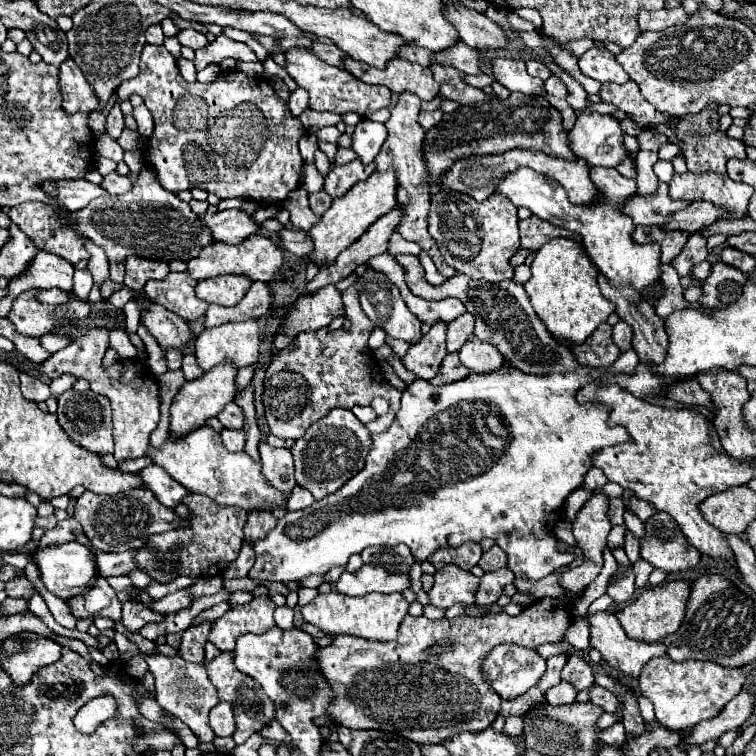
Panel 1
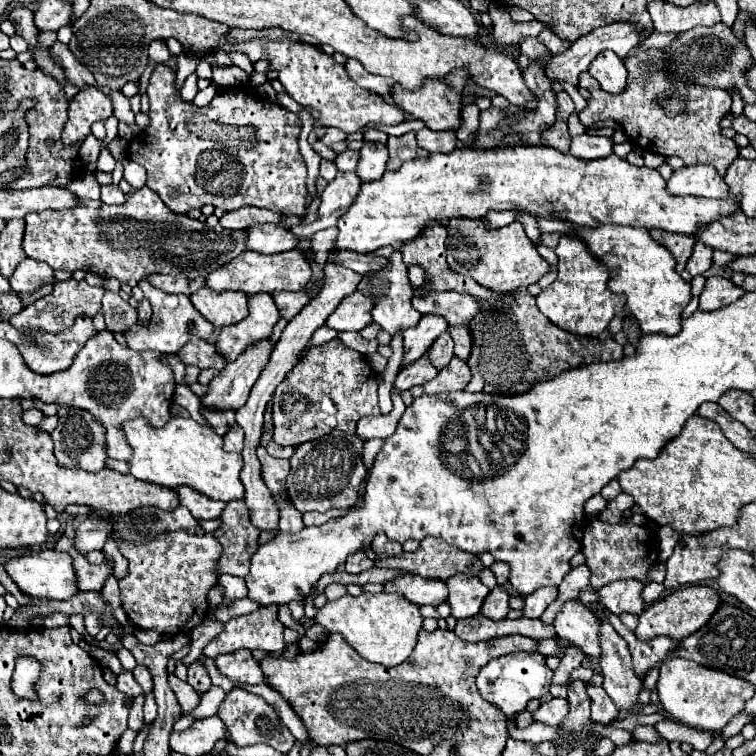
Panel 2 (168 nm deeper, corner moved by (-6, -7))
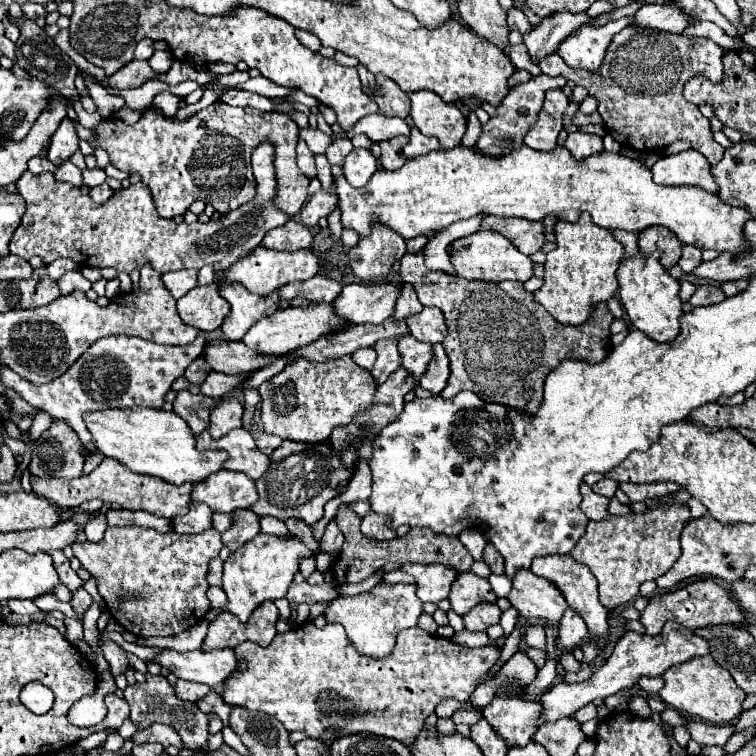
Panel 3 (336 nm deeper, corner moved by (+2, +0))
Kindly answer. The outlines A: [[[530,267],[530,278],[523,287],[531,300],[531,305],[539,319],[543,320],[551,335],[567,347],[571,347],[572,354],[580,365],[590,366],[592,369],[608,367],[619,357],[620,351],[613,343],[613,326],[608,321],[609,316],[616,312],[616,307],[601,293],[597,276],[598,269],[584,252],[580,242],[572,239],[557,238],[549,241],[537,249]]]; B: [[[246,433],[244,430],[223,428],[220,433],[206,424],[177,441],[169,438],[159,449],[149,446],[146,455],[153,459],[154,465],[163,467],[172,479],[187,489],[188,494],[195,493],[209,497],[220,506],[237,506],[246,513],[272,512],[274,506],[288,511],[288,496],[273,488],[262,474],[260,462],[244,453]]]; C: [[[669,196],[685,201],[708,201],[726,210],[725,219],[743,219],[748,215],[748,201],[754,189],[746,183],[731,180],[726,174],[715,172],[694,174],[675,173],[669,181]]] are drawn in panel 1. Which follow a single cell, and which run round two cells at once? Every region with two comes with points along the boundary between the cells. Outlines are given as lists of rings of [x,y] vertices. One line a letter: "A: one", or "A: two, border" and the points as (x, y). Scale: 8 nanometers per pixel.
A: two, border (605, 322), (583, 341), (579, 343), (565, 341), (563, 343)
B: two, border (220, 433), (221, 442), (230, 451), (243, 452)
C: one

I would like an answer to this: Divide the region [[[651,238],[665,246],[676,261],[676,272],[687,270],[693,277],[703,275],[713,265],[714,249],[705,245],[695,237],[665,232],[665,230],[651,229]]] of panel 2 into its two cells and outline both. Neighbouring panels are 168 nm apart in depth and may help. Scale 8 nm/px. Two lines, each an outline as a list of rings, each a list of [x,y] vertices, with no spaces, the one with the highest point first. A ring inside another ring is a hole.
[[[651,229],[650,235],[653,240],[671,252],[676,261],[676,272],[683,272],[691,254],[693,254],[696,243],[695,237],[665,232],[665,230],[660,229]]]
[[[696,240],[693,254],[691,254],[686,265],[686,270],[691,276],[697,277],[703,275],[707,270],[710,270],[713,265],[713,251],[714,249],[705,245],[701,240]]]

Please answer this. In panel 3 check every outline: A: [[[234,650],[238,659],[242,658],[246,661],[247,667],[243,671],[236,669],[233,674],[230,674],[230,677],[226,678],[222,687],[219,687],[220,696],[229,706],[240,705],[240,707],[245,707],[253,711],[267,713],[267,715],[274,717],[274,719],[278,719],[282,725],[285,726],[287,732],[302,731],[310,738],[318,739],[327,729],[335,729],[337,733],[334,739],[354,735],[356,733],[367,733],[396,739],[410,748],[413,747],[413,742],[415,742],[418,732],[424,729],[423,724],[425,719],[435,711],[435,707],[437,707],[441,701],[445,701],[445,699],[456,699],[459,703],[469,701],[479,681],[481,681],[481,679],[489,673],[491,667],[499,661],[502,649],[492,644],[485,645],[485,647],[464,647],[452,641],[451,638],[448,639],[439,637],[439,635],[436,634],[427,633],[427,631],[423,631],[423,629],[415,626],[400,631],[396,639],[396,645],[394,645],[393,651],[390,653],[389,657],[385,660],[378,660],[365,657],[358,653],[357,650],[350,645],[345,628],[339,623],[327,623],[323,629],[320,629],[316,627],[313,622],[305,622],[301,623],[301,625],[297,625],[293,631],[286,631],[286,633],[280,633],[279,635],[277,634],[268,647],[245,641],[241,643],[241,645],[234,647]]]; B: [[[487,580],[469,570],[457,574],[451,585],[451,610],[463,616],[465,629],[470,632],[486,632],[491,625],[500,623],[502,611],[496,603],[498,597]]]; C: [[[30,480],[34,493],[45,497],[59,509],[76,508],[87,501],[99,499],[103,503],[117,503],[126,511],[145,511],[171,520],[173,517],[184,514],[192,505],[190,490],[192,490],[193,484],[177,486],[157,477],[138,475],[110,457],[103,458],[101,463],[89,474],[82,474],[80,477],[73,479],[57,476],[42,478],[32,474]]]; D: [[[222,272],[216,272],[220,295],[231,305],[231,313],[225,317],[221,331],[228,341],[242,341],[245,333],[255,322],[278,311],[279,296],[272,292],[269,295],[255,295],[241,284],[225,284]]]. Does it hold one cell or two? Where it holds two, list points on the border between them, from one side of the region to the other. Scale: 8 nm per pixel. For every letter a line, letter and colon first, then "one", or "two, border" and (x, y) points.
A: one
B: two, border (495, 603), (488, 601), (480, 602), (462, 615)
C: one
D: one

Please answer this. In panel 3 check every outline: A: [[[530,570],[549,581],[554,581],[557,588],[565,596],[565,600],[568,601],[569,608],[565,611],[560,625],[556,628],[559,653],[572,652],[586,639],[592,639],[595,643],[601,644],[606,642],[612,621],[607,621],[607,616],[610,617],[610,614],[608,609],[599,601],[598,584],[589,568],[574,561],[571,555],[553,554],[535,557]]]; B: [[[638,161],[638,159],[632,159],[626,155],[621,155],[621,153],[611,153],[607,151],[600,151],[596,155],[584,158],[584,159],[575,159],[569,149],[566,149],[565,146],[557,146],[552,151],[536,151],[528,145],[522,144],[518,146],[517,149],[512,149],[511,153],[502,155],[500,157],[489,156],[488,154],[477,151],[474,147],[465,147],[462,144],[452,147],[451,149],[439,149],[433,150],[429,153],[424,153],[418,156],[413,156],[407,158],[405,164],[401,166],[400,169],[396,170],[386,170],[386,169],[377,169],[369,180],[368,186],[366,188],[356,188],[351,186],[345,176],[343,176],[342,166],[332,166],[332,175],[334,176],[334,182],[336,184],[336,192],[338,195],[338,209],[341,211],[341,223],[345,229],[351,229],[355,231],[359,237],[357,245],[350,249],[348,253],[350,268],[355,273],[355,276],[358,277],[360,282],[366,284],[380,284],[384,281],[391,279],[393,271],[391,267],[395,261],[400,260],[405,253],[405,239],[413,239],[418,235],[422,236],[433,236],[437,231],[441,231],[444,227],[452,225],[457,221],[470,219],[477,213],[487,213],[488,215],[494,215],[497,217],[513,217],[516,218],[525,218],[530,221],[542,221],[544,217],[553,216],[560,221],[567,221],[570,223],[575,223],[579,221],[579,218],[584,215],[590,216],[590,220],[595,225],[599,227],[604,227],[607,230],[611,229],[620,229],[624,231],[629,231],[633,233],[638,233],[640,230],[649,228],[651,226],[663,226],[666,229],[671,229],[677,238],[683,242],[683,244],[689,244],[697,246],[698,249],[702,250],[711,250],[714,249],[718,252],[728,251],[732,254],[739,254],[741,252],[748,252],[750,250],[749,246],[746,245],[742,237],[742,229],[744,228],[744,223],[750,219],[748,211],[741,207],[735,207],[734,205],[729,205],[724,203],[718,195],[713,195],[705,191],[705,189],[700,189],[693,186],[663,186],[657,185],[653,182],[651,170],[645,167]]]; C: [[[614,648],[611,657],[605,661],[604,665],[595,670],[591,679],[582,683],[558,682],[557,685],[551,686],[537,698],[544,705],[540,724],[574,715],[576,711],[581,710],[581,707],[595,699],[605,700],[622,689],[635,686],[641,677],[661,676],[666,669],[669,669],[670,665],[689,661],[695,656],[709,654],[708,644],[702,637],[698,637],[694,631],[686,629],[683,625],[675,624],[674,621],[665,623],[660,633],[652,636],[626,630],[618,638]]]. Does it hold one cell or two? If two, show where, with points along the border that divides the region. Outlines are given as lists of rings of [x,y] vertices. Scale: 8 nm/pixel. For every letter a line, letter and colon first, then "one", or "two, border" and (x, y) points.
A: two, border (569, 608), (575, 611), (584, 622), (589, 638)
B: two, border (360, 237), (369, 234), (371, 227), (377, 222), (396, 232), (404, 239)
C: one

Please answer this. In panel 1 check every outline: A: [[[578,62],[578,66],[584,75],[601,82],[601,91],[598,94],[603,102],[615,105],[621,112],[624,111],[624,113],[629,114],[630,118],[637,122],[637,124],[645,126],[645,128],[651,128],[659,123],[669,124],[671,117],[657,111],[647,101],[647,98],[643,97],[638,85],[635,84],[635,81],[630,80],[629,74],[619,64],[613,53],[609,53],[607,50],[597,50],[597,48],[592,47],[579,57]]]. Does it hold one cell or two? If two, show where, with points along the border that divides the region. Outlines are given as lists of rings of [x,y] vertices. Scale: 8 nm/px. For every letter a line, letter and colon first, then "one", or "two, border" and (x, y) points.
A: two, border (629, 80), (622, 84), (602, 84)

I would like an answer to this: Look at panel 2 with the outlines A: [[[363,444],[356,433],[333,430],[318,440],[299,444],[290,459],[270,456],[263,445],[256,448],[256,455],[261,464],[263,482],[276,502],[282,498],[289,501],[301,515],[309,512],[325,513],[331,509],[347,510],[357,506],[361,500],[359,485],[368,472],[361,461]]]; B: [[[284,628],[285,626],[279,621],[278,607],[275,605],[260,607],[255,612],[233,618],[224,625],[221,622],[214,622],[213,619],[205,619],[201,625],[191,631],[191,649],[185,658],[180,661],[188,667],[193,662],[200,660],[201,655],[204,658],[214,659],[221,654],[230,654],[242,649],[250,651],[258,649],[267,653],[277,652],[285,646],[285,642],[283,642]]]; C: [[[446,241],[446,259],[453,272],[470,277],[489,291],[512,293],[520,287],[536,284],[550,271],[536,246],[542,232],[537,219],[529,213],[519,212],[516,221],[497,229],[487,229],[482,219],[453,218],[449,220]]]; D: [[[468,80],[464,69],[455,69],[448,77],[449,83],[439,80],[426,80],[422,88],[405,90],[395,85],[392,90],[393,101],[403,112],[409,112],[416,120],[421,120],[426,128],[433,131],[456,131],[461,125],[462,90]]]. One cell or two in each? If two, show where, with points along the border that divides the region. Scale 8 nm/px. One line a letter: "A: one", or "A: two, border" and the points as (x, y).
A: two, border (289, 459), (288, 473), (283, 489), (278, 494), (272, 495)
B: two, border (224, 625), (202, 648), (202, 654)
C: two, border (515, 221), (522, 226), (526, 237), (536, 245)
D: one

